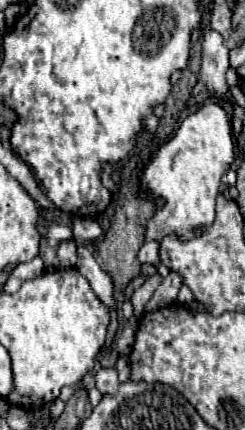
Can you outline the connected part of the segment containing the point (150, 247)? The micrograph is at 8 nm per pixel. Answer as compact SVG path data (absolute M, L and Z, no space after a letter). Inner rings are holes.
M147 241L141 251L139 251L139 261L141 263L151 263L151 265L159 265L159 243Z

